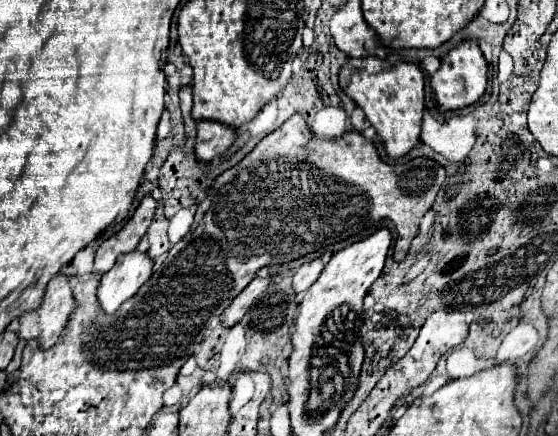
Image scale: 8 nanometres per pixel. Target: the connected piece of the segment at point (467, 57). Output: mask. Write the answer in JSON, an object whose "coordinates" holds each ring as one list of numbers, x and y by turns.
{"coordinates":[[474,40,462,42,456,48,452,48,442,58,438,72,430,78,430,88,434,90,438,112,460,110,460,108,466,108,466,106,478,102,486,90,486,84,488,84,488,62,484,60,484,54]]}

